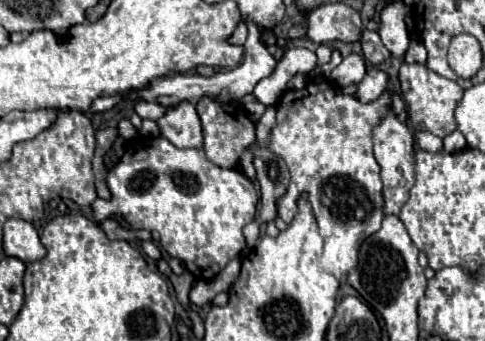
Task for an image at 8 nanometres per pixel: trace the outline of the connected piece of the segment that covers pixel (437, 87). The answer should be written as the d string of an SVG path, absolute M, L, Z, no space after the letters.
M405 62L401 64L399 70L399 82L401 82L401 98L407 104L409 120L415 130L427 130L439 138L445 138L457 128L455 108L457 102L461 102L461 94L463 94L463 88L457 82L435 74L423 64L405 64Z

